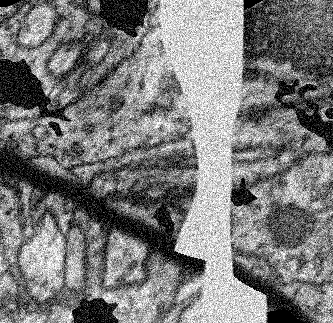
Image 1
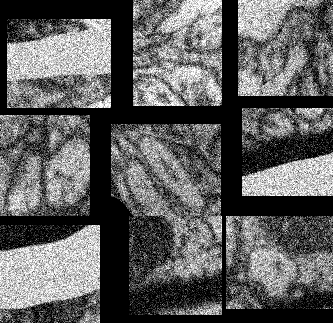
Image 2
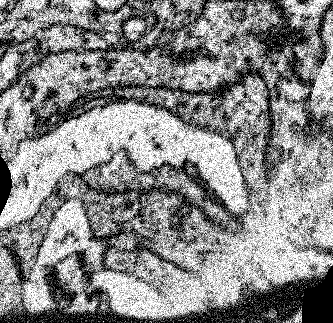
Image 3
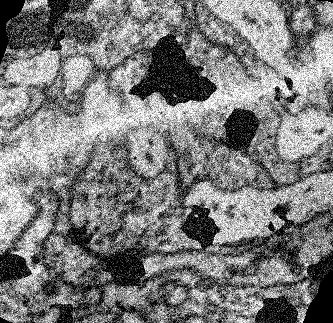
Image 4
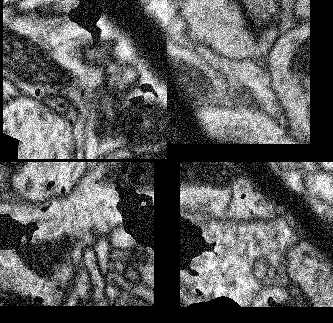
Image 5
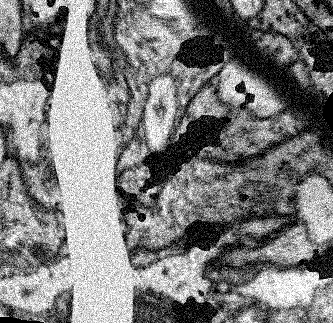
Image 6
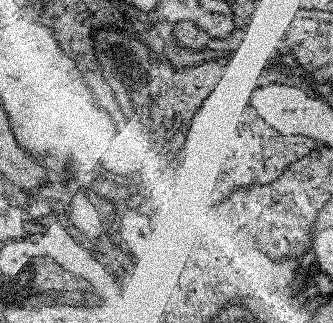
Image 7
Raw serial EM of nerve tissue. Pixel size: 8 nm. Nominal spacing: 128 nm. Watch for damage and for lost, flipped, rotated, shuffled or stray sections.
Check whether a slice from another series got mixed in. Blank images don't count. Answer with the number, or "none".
5

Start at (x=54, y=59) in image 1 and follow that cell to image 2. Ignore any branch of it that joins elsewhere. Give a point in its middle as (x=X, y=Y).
(x=280, y=127)

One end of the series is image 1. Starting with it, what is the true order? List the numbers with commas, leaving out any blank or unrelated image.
1, 2, 3, 4, 6, 7

